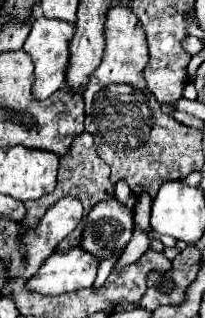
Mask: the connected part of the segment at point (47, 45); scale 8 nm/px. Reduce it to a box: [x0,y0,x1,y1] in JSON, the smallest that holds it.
[23,17,75,99]

